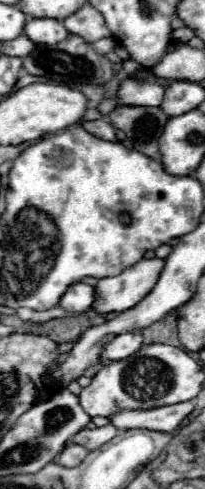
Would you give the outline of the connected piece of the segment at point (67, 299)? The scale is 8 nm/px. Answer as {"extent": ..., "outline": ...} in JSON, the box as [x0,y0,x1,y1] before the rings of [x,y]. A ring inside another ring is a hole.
{"extent":[59,283,95,313],"outline":[[[75,283],[61,297],[59,305],[67,313],[85,313],[91,309],[91,301],[95,301],[95,287],[91,287],[87,283]]]}

